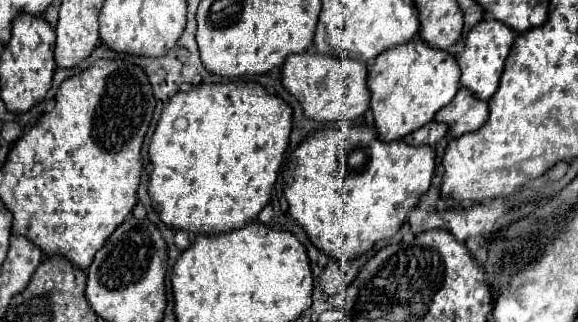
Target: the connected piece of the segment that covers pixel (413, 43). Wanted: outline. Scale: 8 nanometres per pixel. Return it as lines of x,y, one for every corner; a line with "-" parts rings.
415,36
413,40
409,40
405,44
383,50
383,54
379,54
379,58
375,58
375,66
369,72
369,80
367,80
369,90
373,92
371,108
373,108
375,128
377,128
379,136
385,140
399,140
399,138
415,132
417,128
425,126
427,122
431,122
435,118
435,114
455,98
455,94
461,86
459,80
461,80
461,70
459,70
455,54
451,54
449,50
429,46
419,36

